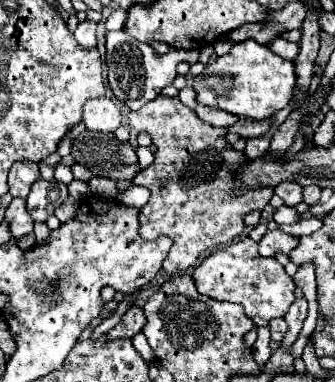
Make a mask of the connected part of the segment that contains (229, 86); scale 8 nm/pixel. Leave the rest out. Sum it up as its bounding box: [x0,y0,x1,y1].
[193,39,295,121]

